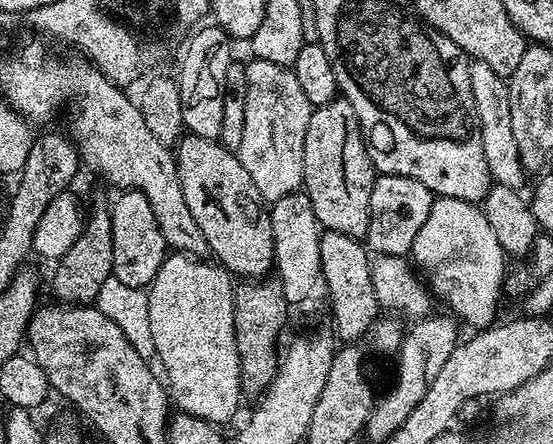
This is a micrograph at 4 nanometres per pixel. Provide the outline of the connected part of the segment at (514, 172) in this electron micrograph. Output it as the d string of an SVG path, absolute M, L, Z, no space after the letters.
M477 61L470 64L472 97L476 101L476 113L480 125L480 141L484 141L484 161L488 161L488 173L494 183L521 188L528 179L528 172L522 168L520 153L516 149L516 137L512 134L512 109L510 88L503 76L493 72L488 65Z

